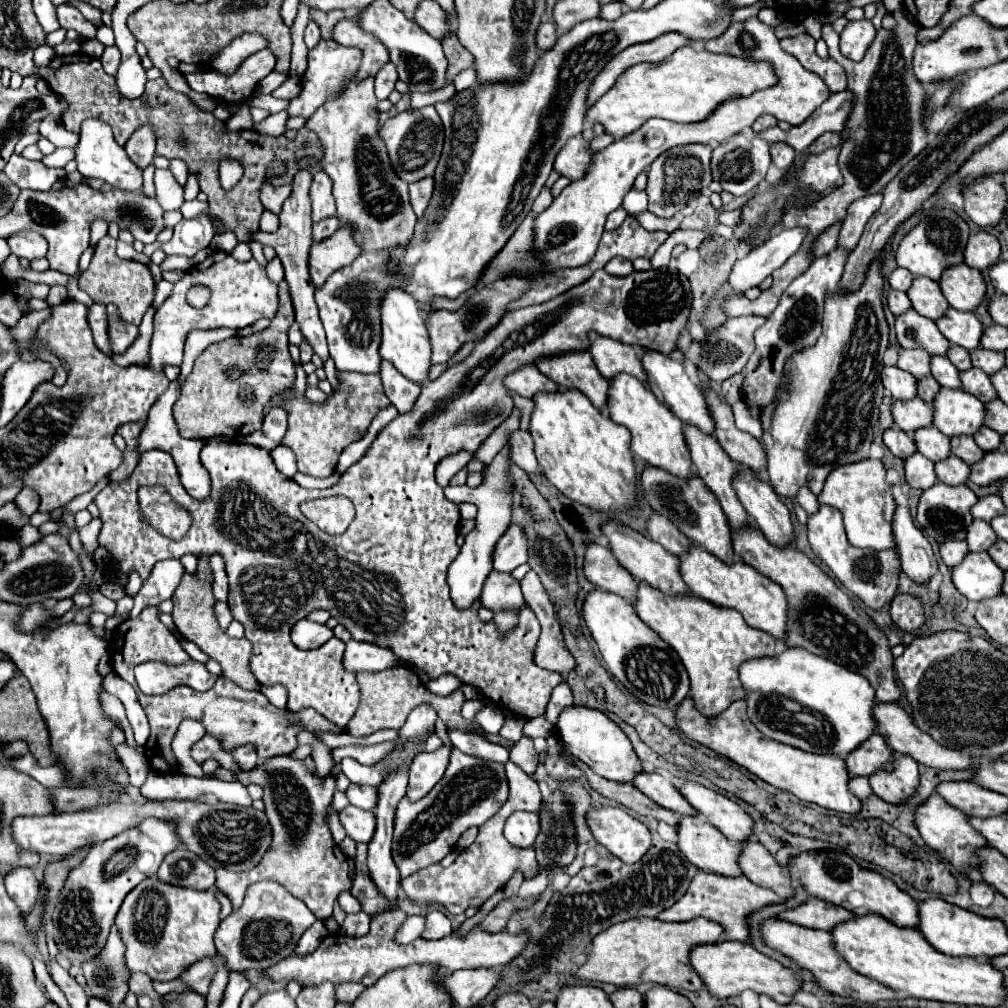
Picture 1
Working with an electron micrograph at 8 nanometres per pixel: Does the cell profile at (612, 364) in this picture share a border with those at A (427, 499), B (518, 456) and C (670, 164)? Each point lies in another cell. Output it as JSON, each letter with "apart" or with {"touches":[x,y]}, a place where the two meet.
{"A":{"touches":[607,337]},"B":"apart","C":"apart"}

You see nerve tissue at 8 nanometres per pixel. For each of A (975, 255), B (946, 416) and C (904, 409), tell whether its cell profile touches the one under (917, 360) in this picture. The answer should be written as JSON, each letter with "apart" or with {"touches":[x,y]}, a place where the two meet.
{"A":"apart","B":"apart","C":"apart"}

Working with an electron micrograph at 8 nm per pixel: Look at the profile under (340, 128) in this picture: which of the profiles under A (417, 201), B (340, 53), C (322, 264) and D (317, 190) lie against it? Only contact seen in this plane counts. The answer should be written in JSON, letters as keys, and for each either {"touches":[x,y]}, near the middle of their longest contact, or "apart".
{"A":{"touches":[410,202]},"B":{"touches":[330,99]},"C":{"touches":[353,237]},"D":{"touches":[332,190]}}

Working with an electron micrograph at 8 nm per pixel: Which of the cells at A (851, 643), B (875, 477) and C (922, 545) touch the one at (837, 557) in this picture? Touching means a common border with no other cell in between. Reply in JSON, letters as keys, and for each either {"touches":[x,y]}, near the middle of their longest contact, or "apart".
{"A":{"touches":[843,587]},"B":{"touches":[846,533]},"C":{"touches":[898,558]}}

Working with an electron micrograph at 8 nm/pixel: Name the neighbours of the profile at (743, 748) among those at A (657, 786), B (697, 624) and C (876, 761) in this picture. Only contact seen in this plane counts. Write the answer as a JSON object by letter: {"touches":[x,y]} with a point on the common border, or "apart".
{"A":"apart","B":{"touches":[712,715]},"C":{"touches":[845,768]}}

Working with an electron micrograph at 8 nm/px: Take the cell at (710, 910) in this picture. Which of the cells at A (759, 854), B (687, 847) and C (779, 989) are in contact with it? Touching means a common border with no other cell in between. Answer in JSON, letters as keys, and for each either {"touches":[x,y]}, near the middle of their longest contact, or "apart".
{"A":{"touches":[763,887]},"B":{"touches":[718,873]},"C":{"touches":[737,940]}}

